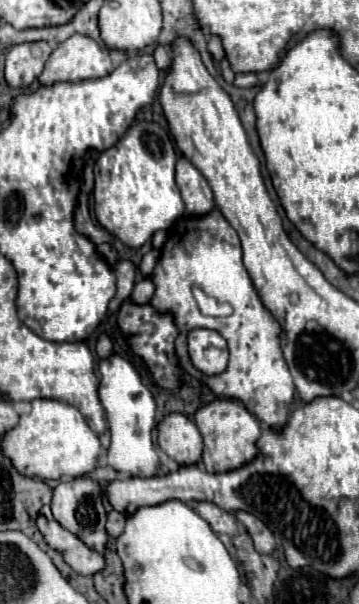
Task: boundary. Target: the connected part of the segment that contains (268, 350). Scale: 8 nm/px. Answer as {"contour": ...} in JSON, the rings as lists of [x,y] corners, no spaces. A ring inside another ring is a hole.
{"contour":[[[214,208],[210,210],[206,216],[198,216],[198,218],[180,218],[178,222],[174,222],[168,228],[168,238],[166,244],[160,250],[160,258],[158,264],[154,268],[154,272],[150,274],[150,280],[156,286],[156,292],[150,300],[150,304],[160,312],[160,314],[172,314],[174,324],[178,328],[210,328],[216,330],[218,334],[222,334],[228,342],[228,350],[230,350],[230,362],[228,368],[224,370],[224,374],[218,376],[204,376],[200,372],[194,372],[192,366],[184,366],[188,370],[188,374],[192,374],[194,378],[198,378],[200,382],[208,384],[208,388],[216,394],[216,396],[226,396],[226,398],[234,398],[240,400],[266,428],[280,432],[290,416],[290,404],[294,400],[296,388],[294,388],[294,378],[290,376],[290,368],[282,356],[282,344],[280,344],[280,336],[282,336],[282,326],[278,324],[276,316],[262,304],[262,298],[258,296],[258,290],[254,288],[248,270],[242,264],[242,254],[240,254],[240,240],[236,230],[222,218],[220,210]],[[198,284],[200,288],[204,288],[206,294],[230,294],[230,304],[234,306],[234,314],[228,318],[208,318],[202,316],[196,308],[196,302],[192,298],[190,286]]]}

